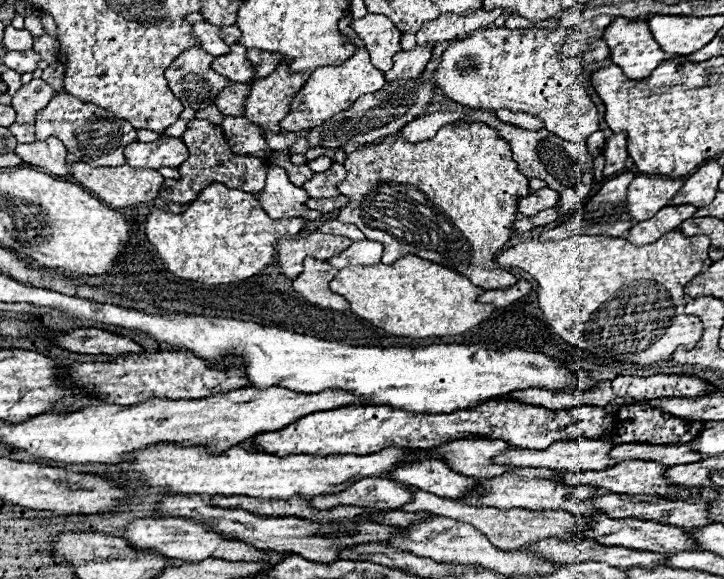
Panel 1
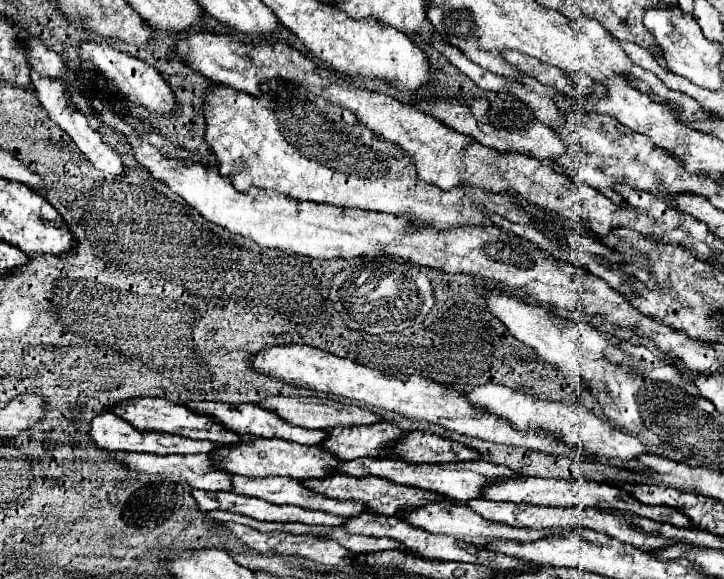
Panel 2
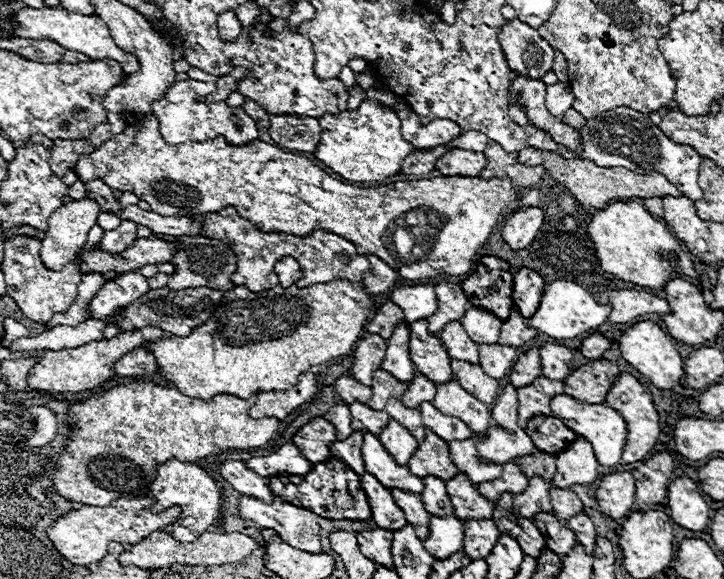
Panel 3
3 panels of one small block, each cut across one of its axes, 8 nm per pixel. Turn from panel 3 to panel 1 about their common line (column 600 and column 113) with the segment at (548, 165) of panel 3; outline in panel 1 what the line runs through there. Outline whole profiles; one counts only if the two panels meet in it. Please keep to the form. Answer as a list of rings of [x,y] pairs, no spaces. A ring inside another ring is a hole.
[[[74,162],[72,168],[74,168],[74,178],[82,186],[96,192],[112,208],[126,208],[126,206],[132,206],[132,204],[138,204],[138,202],[154,200],[158,196],[158,192],[162,190],[162,184],[164,184],[164,176],[160,176],[160,174],[144,174],[144,172],[154,172],[154,170],[130,168],[128,164],[116,166],[116,168],[92,168],[86,162]]]

